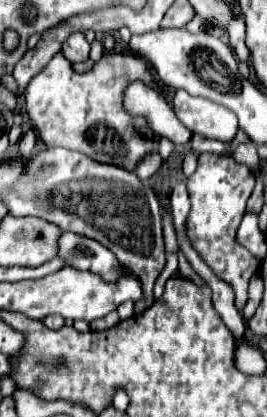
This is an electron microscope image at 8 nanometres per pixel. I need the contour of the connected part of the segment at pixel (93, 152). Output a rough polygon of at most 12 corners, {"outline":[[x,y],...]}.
{"outline":[[56,53],[24,91],[46,147],[134,171],[160,137],[122,107],[134,53],[74,73]]}

